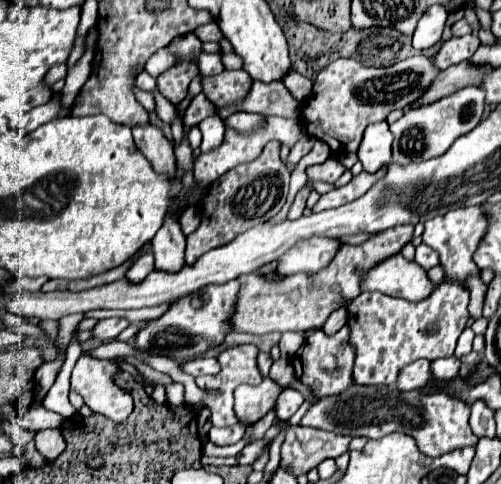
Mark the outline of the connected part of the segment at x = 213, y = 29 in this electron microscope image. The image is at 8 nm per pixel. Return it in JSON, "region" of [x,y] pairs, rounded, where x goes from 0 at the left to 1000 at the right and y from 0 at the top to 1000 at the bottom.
{"region":[[[413,48],[409,56],[393,56],[393,64],[385,72],[401,85],[437,85],[437,81],[445,81],[445,72],[437,68],[437,56],[429,48]]]}

